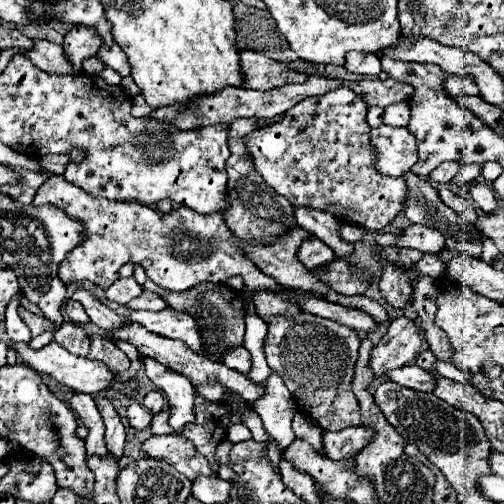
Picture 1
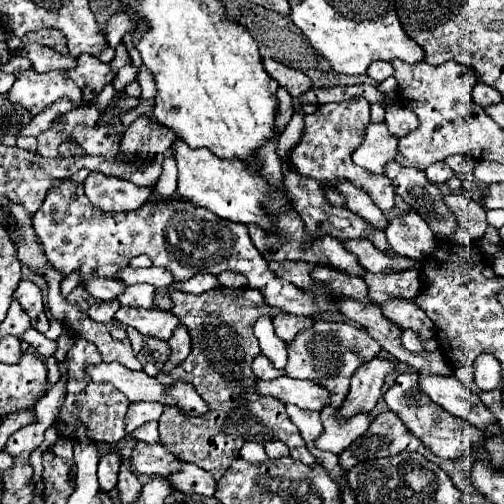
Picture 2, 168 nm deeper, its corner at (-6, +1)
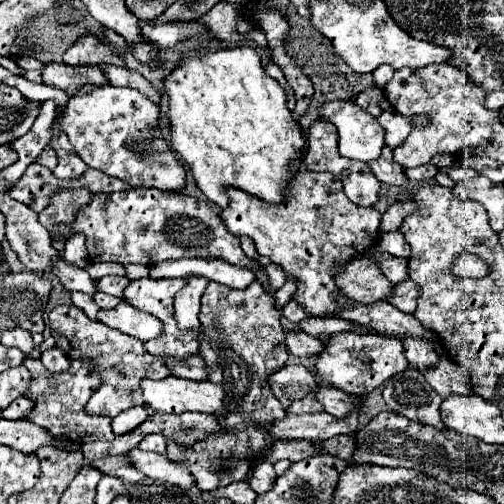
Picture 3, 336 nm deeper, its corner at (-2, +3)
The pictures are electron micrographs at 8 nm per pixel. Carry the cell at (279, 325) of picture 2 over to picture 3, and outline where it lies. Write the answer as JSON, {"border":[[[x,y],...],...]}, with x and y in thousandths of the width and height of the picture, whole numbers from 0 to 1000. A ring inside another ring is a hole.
{"border":[[[603,657],[567,661],[567,688],[579,704],[591,704],[591,708],[627,708],[643,692],[643,685],[627,669]]]}

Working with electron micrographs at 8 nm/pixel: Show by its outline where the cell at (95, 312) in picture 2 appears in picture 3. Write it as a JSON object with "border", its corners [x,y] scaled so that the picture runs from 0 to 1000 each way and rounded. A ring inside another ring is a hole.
{"border":[[[190,581],[190,585],[187,585],[187,601],[190,601],[198,613],[226,613],[234,601],[242,601],[242,593],[238,593],[238,589],[210,585],[210,581]]]}

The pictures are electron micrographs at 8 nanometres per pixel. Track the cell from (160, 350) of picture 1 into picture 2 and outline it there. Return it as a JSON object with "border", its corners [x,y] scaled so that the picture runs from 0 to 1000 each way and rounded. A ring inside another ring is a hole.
{"border":[[[567,744],[540,752],[540,756],[508,752],[504,776],[524,788],[544,788],[567,804],[579,800],[595,812],[619,812],[619,815],[635,815],[639,804],[647,804],[647,796],[651,796],[651,780],[635,764],[627,764],[619,756],[579,752]]]}

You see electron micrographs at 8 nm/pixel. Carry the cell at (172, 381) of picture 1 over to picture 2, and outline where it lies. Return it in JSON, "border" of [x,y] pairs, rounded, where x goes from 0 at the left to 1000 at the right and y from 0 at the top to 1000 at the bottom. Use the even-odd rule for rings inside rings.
{"border":[[[357,645],[357,653],[345,657],[345,669],[337,669],[333,685],[337,685],[337,708],[321,724],[317,740],[337,740],[353,720],[361,720],[373,708],[373,700],[377,700],[377,669],[373,669],[365,645]]]}

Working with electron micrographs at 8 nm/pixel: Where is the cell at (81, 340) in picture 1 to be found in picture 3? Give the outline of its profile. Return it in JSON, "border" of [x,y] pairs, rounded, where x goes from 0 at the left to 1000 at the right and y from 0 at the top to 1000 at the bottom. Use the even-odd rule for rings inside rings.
{"border":[[[54,706],[44,724],[52,720],[52,732],[63,744],[60,768],[52,772],[48,788],[67,796],[63,815],[48,827],[52,835],[67,835],[79,847],[91,847],[95,855],[107,855],[107,863],[119,863],[135,875],[151,875],[151,879],[175,879],[175,875],[222,875],[226,859],[218,847],[218,831],[210,827],[183,827],[167,815],[167,804],[175,800],[175,792],[183,788],[183,780],[194,772],[194,736],[179,732],[175,720],[147,720],[139,736],[115,744],[115,740],[99,740],[91,736],[91,728],[75,724],[75,712]]]}

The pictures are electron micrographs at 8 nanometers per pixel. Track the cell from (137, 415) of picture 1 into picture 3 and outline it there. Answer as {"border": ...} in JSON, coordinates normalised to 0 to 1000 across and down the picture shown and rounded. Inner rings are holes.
{"border":[[[294,863],[274,883],[282,895],[306,895],[317,903],[329,903],[329,871],[321,863]]]}

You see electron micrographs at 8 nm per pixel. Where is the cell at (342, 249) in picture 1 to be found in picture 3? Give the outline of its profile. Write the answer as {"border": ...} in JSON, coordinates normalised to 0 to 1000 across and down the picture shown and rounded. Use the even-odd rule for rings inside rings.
{"border":[[[750,494],[738,498],[738,506],[750,514],[754,522],[754,534],[758,542],[786,565],[794,558],[806,558],[810,554],[810,538],[806,538],[806,514],[794,514],[794,510],[774,510]]]}

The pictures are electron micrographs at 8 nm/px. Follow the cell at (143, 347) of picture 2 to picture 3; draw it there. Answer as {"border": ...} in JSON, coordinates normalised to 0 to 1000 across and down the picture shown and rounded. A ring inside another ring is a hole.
{"border":[[[377,704],[377,708],[353,712],[353,716],[341,708],[329,708],[329,716],[333,716],[333,724],[341,724],[341,732],[353,748],[369,748],[369,752],[385,752],[385,756],[409,756],[413,752],[405,712],[393,704]]]}

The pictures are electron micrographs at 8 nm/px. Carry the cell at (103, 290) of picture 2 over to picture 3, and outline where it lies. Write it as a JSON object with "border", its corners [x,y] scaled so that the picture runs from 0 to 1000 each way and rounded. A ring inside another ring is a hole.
{"border":[[[107,514],[103,518],[103,542],[119,554],[119,562],[135,573],[135,577],[163,577],[163,581],[179,581],[187,585],[187,554],[179,546],[171,546],[167,534],[151,530],[151,526],[135,526],[123,514]]]}

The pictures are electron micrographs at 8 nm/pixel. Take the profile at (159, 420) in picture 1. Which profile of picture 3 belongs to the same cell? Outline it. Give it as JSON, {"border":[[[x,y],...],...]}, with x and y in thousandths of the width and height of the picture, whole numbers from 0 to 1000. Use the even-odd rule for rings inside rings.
{"border":[[[417,558],[401,585],[397,641],[405,649],[397,665],[397,704],[409,716],[413,752],[440,764],[448,776],[456,819],[433,827],[433,835],[440,847],[456,847],[456,863],[433,863],[409,879],[385,879],[385,891],[353,891],[349,879],[333,875],[333,911],[365,923],[385,942],[397,974],[421,974],[464,950],[488,950],[488,935],[472,935],[472,942],[425,942],[425,923],[452,923],[452,911],[464,903],[504,903],[504,895],[520,895],[528,879],[544,875],[528,855],[520,855],[520,839],[536,839],[536,831],[552,831],[552,823],[567,823],[567,815],[552,796],[540,796],[544,784],[532,748],[567,724],[571,688],[556,645],[556,617],[544,609],[544,589],[512,558],[504,558],[488,577],[464,577]]]}

